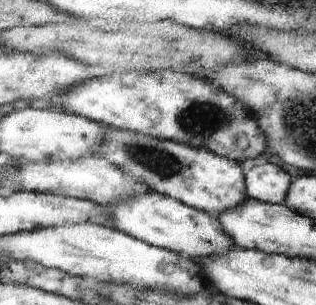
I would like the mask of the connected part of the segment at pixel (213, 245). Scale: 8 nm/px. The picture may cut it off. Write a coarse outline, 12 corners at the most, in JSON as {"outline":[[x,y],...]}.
{"outline":[[152,189],[101,204],[117,230],[199,260],[235,247],[214,214]]}

